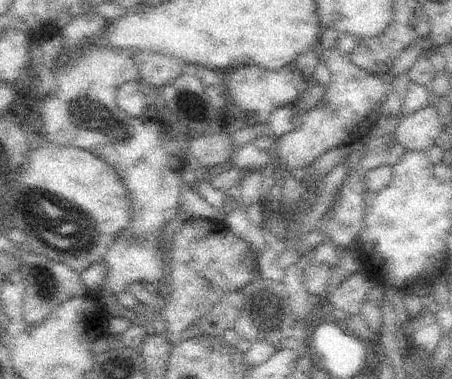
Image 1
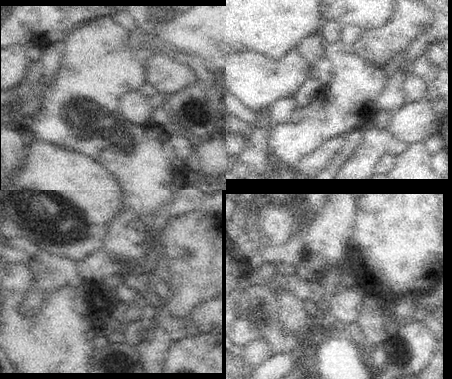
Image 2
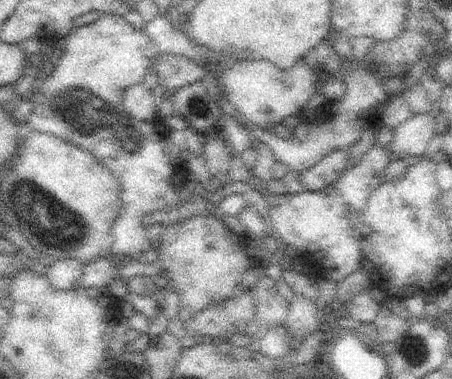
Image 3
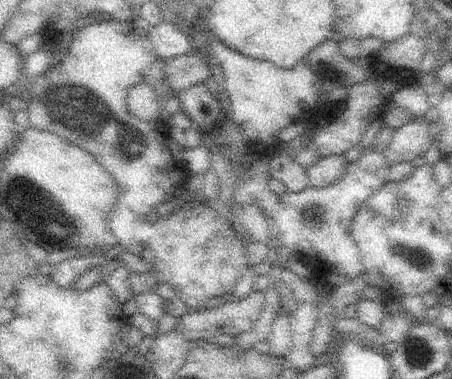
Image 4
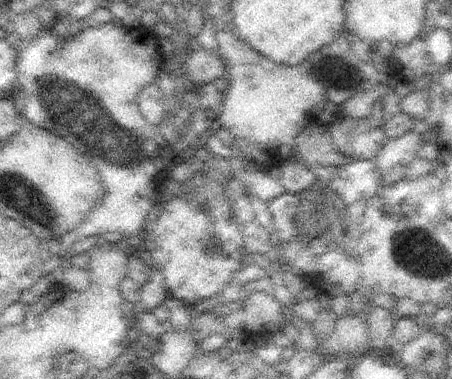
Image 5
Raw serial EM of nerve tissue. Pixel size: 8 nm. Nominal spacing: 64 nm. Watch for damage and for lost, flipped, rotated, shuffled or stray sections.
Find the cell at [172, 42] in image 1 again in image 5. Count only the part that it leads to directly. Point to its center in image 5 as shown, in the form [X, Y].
[290, 10]

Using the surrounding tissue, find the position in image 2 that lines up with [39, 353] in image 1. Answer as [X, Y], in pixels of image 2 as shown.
[35, 346]

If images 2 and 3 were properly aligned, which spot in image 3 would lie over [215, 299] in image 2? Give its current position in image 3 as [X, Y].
[219, 306]

